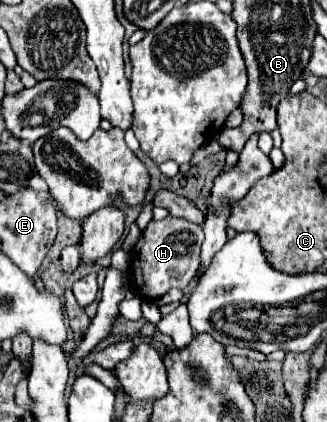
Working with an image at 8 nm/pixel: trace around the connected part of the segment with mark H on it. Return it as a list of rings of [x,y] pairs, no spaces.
[[[168,216],[160,222],[150,220],[132,250],[132,278],[138,294],[146,300],[154,300],[164,296],[170,288],[186,290],[192,278],[196,276],[202,242],[204,242],[202,228],[184,218]]]

